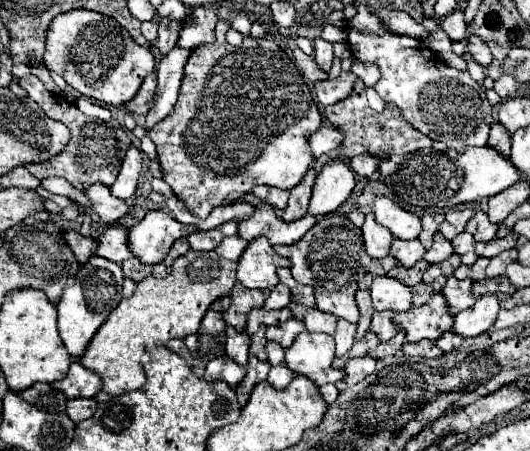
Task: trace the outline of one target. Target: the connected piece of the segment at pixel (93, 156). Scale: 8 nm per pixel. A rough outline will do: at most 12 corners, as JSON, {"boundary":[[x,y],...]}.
{"boundary":[[32,74],[18,84],[72,132],[62,154],[28,164],[38,180],[112,186],[130,138],[92,120]]}

